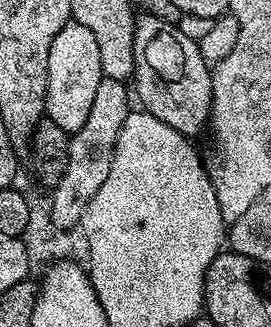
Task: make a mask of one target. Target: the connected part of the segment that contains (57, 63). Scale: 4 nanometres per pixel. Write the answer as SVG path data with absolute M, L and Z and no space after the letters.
M73 18L52 38L52 50L48 50L48 90L46 91L46 116L60 130L68 134L80 130L92 102L96 102L96 90L103 80L100 66L100 50L96 47L96 38L88 26L80 26Z

